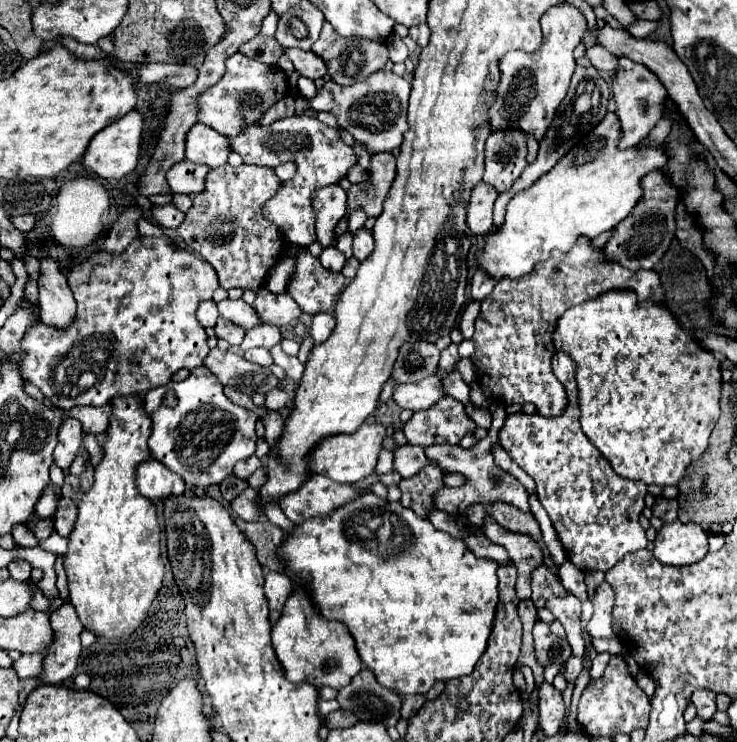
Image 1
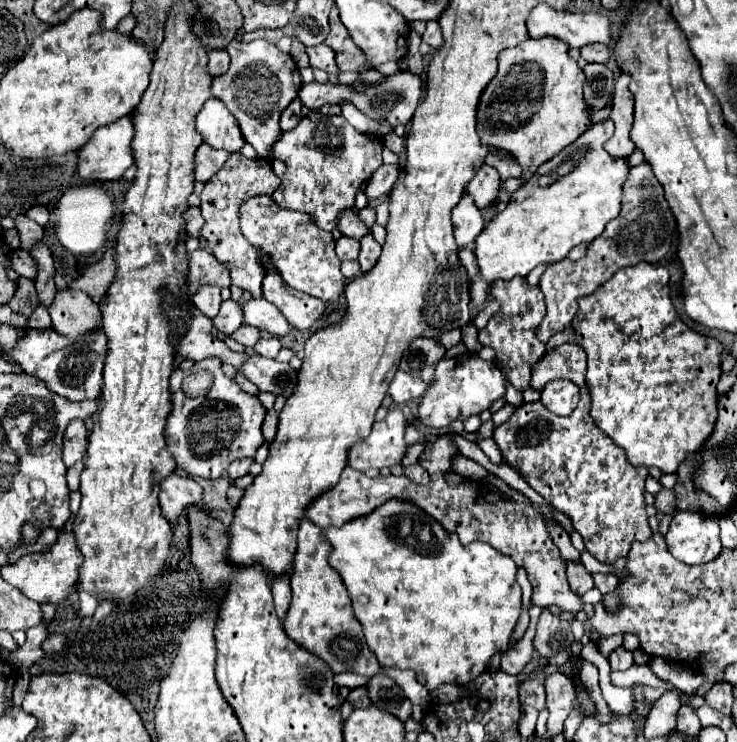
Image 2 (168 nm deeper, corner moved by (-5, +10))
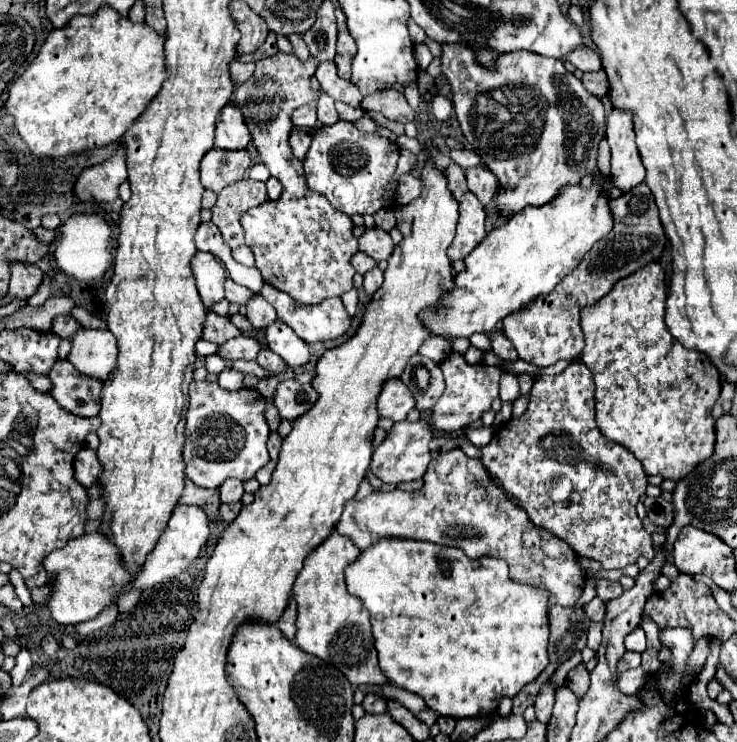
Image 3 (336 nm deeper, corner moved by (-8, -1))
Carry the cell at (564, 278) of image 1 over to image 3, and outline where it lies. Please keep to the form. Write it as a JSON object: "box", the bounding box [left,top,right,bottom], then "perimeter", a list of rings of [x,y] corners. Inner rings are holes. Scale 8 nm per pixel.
{"box":[491,331,519,361],"perimeter":[[[503,331],[491,333],[491,343],[493,343],[493,353],[499,355],[501,359],[505,359],[505,361],[519,359],[519,357],[517,357],[517,351],[515,351],[515,347],[513,347],[513,343],[505,337]]]}

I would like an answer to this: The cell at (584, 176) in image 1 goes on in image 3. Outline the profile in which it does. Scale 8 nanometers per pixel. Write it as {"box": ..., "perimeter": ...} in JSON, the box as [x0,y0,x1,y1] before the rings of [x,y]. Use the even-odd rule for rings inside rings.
{"box":[419,175,613,341],"perimeter":[[[603,175],[593,179],[593,185],[589,189],[583,189],[581,185],[565,187],[553,203],[547,203],[545,207],[525,207],[525,211],[513,215],[513,219],[507,221],[507,225],[501,225],[493,229],[477,247],[465,257],[465,271],[455,275],[455,287],[451,289],[451,295],[441,295],[441,299],[419,313],[423,325],[431,331],[431,335],[443,337],[447,341],[453,341],[457,337],[469,339],[473,333],[489,333],[497,327],[499,321],[503,321],[507,315],[519,311],[521,307],[535,301],[539,295],[547,295],[553,291],[553,287],[569,275],[581,257],[597,243],[597,239],[605,237],[613,227],[613,217],[609,215],[609,199],[601,195],[603,189],[611,187],[609,177]]]}

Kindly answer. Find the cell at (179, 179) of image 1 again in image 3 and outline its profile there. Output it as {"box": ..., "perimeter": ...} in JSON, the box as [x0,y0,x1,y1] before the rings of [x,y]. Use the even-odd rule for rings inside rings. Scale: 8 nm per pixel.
{"box":[201,149,253,193],"perimeter":[[[211,149],[201,161],[201,183],[205,189],[219,193],[227,185],[245,179],[249,167],[253,165],[251,155],[243,151]]]}

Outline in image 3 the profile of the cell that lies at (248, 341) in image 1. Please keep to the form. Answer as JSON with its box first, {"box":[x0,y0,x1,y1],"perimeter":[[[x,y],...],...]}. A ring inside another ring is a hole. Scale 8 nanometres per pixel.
{"box":[217,335,261,363],"perimeter":[[[239,335],[239,337],[229,339],[223,345],[219,345],[217,355],[223,357],[227,363],[233,363],[235,359],[251,361],[257,357],[259,351],[261,351],[261,345],[257,343],[257,339],[253,339],[249,335]]]}

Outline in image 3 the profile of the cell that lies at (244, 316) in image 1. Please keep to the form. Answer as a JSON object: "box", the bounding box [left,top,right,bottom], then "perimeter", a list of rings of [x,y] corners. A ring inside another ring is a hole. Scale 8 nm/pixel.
{"box":[265,321,311,369],"perimeter":[[[275,321],[271,323],[267,329],[265,329],[265,337],[267,337],[267,345],[273,353],[277,353],[279,357],[283,357],[283,361],[293,367],[293,369],[299,369],[299,367],[305,367],[311,359],[311,353],[309,353],[309,347],[307,343],[295,335],[295,331],[289,331],[289,327],[281,321]]]}

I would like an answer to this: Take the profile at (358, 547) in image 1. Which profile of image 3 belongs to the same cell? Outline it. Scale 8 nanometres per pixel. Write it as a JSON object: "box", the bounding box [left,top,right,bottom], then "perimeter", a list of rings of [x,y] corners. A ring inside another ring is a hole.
{"box":[345,539,549,717],"perimeter":[[[383,539],[345,569],[345,581],[347,591],[357,595],[371,613],[379,667],[385,677],[423,697],[425,705],[441,717],[485,717],[503,697],[513,699],[549,665],[549,593],[509,579],[507,563],[501,559],[469,559],[453,547]]]}

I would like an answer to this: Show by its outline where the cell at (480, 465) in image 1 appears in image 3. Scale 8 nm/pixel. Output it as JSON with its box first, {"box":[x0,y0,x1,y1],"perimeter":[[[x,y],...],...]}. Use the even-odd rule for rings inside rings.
{"box":[597,581,623,603],"perimeter":[[[599,581],[597,583],[597,597],[603,603],[609,603],[611,599],[617,599],[623,593],[623,587],[619,581]]]}

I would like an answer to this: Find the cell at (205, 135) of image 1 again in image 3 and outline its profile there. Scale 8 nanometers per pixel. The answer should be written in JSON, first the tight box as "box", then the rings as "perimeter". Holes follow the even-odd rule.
{"box":[215,105,251,149],"perimeter":[[[225,105],[217,119],[217,133],[215,133],[215,147],[221,149],[247,149],[251,141],[251,133],[245,125],[243,113],[235,105]]]}

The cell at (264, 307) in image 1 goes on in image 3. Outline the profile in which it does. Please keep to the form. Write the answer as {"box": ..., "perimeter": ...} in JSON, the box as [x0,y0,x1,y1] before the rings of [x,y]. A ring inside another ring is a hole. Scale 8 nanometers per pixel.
{"box":[261,285,351,343],"perimeter":[[[263,285],[261,289],[261,295],[275,307],[277,311],[277,317],[287,323],[305,343],[317,343],[317,341],[333,341],[341,335],[345,335],[351,327],[351,315],[345,311],[343,307],[343,301],[339,297],[333,297],[333,299],[325,299],[325,303],[319,303],[319,305],[301,305],[297,303],[295,299],[291,299],[289,295],[285,295],[283,291],[279,289],[273,289],[273,285]]]}

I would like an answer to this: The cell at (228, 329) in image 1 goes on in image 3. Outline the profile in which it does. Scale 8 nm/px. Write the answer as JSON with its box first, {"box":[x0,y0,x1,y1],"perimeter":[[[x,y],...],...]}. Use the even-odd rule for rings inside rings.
{"box":[203,313,241,345],"perimeter":[[[207,313],[207,319],[203,323],[203,339],[205,341],[221,345],[237,335],[241,335],[241,331],[235,325],[231,325],[227,317],[221,317],[217,313]]]}

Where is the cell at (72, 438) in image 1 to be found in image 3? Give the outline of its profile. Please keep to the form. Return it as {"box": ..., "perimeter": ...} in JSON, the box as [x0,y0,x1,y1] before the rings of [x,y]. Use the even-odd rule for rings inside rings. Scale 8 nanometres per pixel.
{"box":[75,447,101,487],"perimeter":[[[83,447],[79,453],[77,453],[77,459],[75,459],[75,475],[77,475],[77,481],[83,485],[83,487],[91,487],[95,483],[99,483],[99,475],[101,475],[101,463],[97,459],[97,453],[89,447]]]}

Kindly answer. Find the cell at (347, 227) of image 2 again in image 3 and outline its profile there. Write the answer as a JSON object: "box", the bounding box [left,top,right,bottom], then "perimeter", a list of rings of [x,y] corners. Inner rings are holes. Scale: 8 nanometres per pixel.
{"box":[359,227,395,261],"perimeter":[[[377,227],[366,228],[363,235],[359,237],[359,251],[367,253],[375,261],[389,259],[393,249],[395,249],[395,243],[393,243],[391,235],[383,229]]]}

